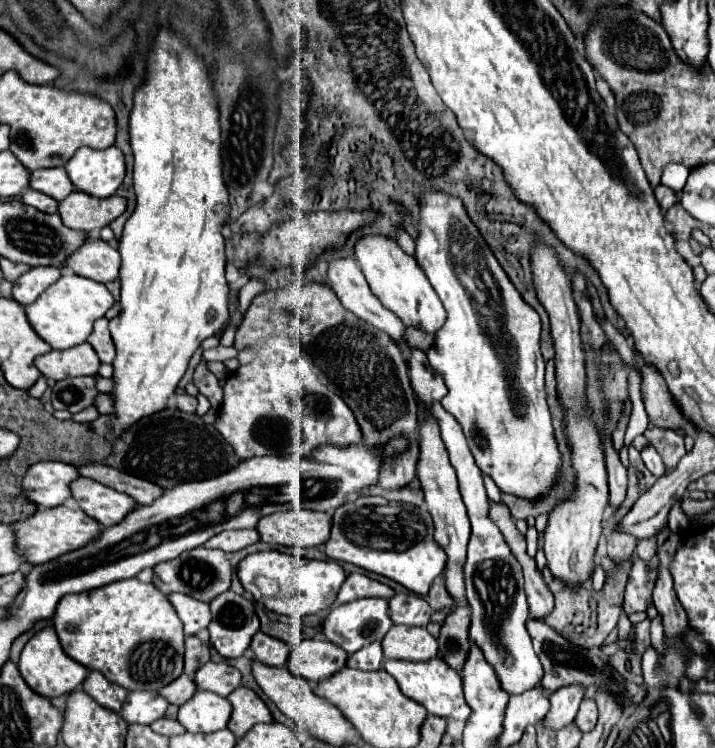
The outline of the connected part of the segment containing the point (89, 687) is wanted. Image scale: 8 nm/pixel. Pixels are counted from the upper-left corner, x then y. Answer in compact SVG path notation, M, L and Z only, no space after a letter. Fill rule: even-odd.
M89 672L87 680L83 682L83 690L97 700L101 706L111 708L113 712L119 712L119 708L123 706L123 700L127 696L127 690L121 688L115 682L109 682L101 672Z

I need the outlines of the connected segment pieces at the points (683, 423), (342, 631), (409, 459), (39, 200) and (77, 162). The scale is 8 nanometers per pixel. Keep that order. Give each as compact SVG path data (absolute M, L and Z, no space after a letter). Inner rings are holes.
M643 366L643 384L641 384L641 396L649 414L649 420L663 428L683 428L687 434L695 434L697 428L691 426L671 400L671 394L667 392L667 384L663 378L659 378L659 372L655 374L651 366Z
M367 598L367 600L353 600L353 602L331 608L331 612L325 616L325 620L321 624L321 632L323 632L325 640L337 644L347 654L353 654L353 652L369 646L371 642L381 642L391 626L393 626L393 622L389 618L387 600Z
M411 446L411 452L405 452L405 456L397 456L395 460L387 460L383 464L383 480L379 480L379 486L385 490L397 490L407 486L415 476L415 466L419 460L419 446Z
M27 190L27 192L21 196L21 200L23 200L23 204L37 208L39 212L45 212L45 214L57 212L57 200L53 200L53 198L47 196L47 194L35 192L35 190Z
M111 146L107 150L91 150L91 148L79 148L73 158L65 164L65 170L69 174L69 180L73 182L75 190L79 192L85 192L89 196L95 196L95 198L109 198L115 194L115 190L119 188L119 184L123 182L123 176L125 176L125 160L123 160L123 154L119 148Z

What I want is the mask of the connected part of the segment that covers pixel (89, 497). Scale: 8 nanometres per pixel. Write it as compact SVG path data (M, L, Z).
M79 478L71 484L71 494L77 500L77 506L91 518L95 518L101 526L117 524L125 518L125 514L137 506L125 494L111 490L91 478Z

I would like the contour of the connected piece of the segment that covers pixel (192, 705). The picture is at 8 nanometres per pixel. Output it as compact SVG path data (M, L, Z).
M199 690L189 702L179 708L179 722L187 732L217 732L223 730L231 716L231 704L223 696L215 696L215 692Z

